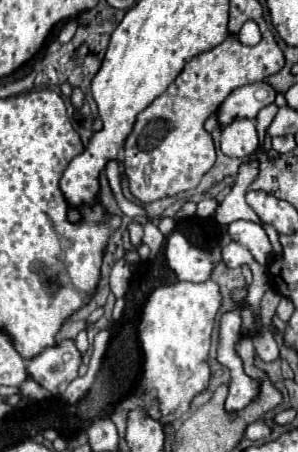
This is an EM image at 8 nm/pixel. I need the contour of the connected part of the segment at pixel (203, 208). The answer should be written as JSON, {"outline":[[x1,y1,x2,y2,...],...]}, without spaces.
{"outline":[[203,199,197,203,197,215,199,217,213,217,217,207,219,207,219,203,215,199]]}

